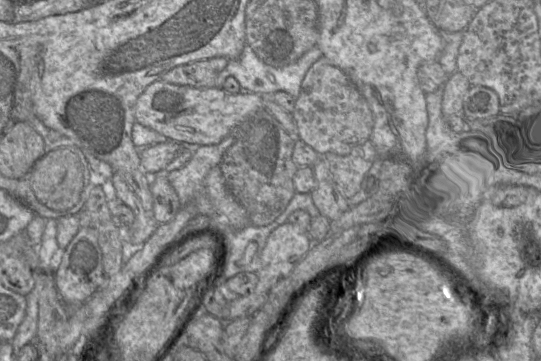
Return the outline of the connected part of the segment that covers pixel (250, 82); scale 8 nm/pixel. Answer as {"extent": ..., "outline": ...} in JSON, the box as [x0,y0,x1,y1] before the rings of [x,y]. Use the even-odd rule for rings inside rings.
{"extent":[214,43,322,99],"outline":[[[246,43],[241,55],[237,59],[230,59],[227,66],[217,73],[214,87],[222,89],[225,80],[228,77],[233,77],[240,85],[240,92],[253,92],[261,96],[272,96],[278,91],[284,91],[296,99],[300,95],[301,84],[306,73],[321,57],[322,51],[317,46],[307,51],[293,63],[282,67],[273,67],[264,63]]]}

